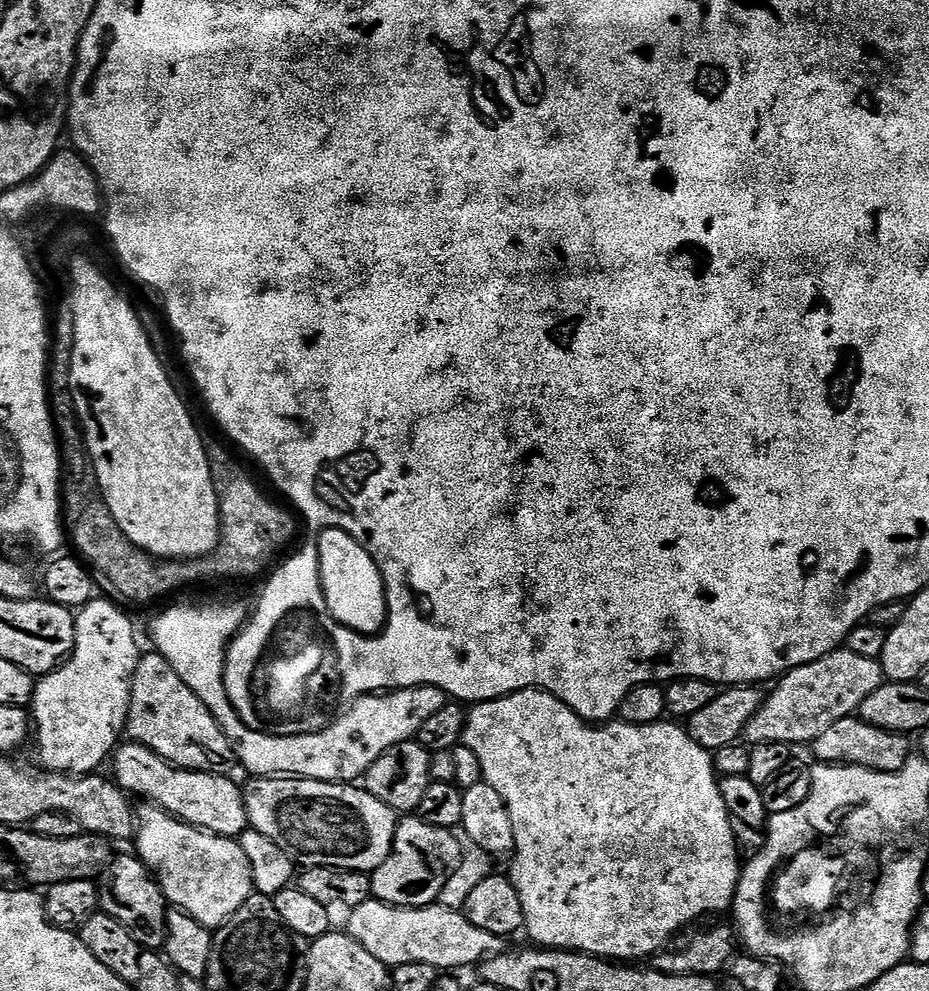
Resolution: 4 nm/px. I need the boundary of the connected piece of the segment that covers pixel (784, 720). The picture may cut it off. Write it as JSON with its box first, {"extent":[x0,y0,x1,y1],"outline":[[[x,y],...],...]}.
{"extent":[746,650,885,746],"outline":[[[837,650],[806,666],[792,668],[779,677],[775,685],[777,688],[773,690],[769,700],[767,697],[763,701],[754,719],[749,722],[746,733],[747,743],[752,746],[758,744],[811,745],[812,741],[818,738],[818,734],[823,734],[830,726],[834,726],[834,722],[842,722],[842,718],[857,715],[862,702],[866,702],[866,698],[870,698],[870,694],[874,694],[885,682],[884,669],[879,660],[871,660],[862,654],[854,654],[847,650]]]}

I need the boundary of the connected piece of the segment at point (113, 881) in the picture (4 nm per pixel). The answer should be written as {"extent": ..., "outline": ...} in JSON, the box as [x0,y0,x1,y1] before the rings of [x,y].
{"extent":[99,855,170,950],"outline":[[[117,855],[99,881],[100,908],[139,934],[149,948],[160,950],[168,942],[170,905],[152,869],[140,859],[139,855],[131,855]]]}

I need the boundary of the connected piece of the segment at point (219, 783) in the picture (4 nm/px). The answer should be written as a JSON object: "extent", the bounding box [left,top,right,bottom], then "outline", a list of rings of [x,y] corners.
{"extent":[114,742,250,838],"outline":[[[124,742],[114,753],[116,773],[114,779],[125,792],[133,797],[146,796],[148,801],[171,812],[177,819],[185,820],[198,828],[219,836],[238,838],[250,827],[250,813],[241,785],[235,784],[228,774],[191,772],[177,768],[144,744]]]}

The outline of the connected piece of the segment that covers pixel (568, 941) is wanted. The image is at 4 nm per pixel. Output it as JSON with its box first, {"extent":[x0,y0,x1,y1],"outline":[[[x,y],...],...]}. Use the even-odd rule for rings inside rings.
{"extent":[463,688,742,962],"outline":[[[527,688],[521,692],[515,692],[509,696],[503,696],[497,700],[482,700],[475,705],[476,709],[468,712],[468,727],[464,731],[463,743],[470,750],[474,750],[474,754],[478,754],[478,760],[483,766],[483,779],[490,786],[494,786],[494,790],[498,790],[498,794],[502,794],[502,798],[507,802],[510,810],[510,818],[514,822],[514,838],[516,839],[516,847],[514,849],[514,857],[516,861],[512,864],[512,872],[510,871],[510,879],[512,884],[518,890],[523,900],[524,918],[526,921],[526,933],[533,945],[543,946],[546,948],[559,948],[569,952],[584,952],[587,956],[599,956],[607,958],[613,962],[640,962],[645,958],[651,958],[665,947],[664,944],[671,938],[675,932],[683,930],[687,924],[695,922],[699,916],[708,916],[711,912],[727,913],[732,906],[732,900],[736,897],[738,890],[738,882],[740,881],[740,870],[742,867],[742,859],[740,860],[740,848],[736,845],[736,832],[732,815],[728,812],[726,802],[722,798],[722,790],[720,789],[721,777],[716,770],[716,762],[713,753],[691,736],[683,727],[680,728],[676,724],[668,724],[669,722],[661,722],[659,724],[626,724],[623,722],[612,722],[607,726],[597,726],[595,723],[581,719],[581,717],[566,702],[562,702],[552,692],[546,692],[542,688]]]}

